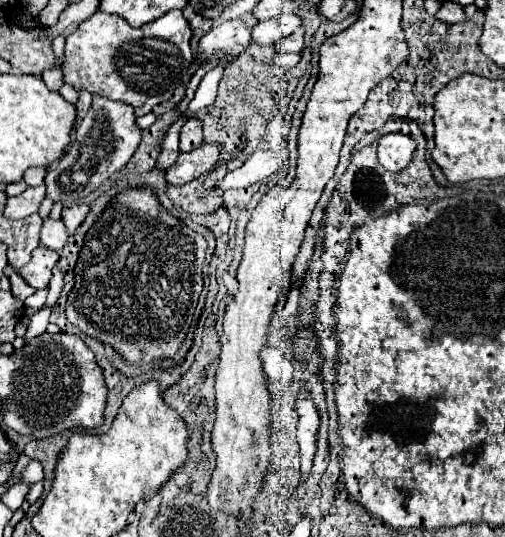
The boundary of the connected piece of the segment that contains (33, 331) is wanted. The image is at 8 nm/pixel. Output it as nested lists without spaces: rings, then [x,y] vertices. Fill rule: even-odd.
[[[45,306],[45,308],[41,308],[39,312],[35,312],[35,314],[31,316],[29,326],[27,326],[27,332],[25,332],[25,342],[29,342],[31,338],[35,338],[35,336],[39,336],[39,334],[45,332],[45,328],[47,328],[47,324],[49,324],[51,312],[53,312],[53,306]]]

